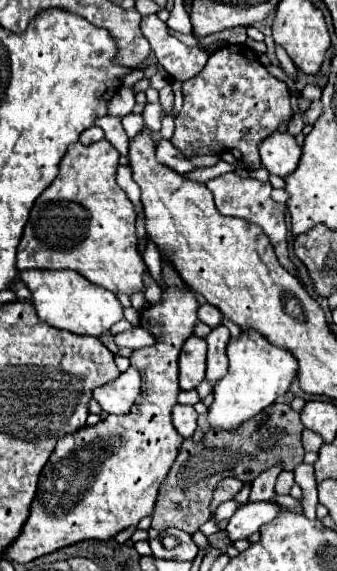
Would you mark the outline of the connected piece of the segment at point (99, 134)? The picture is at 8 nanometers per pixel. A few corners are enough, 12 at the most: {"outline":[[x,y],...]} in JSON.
{"outline":[[99,126],[85,130],[79,138],[81,144],[103,140]]}

